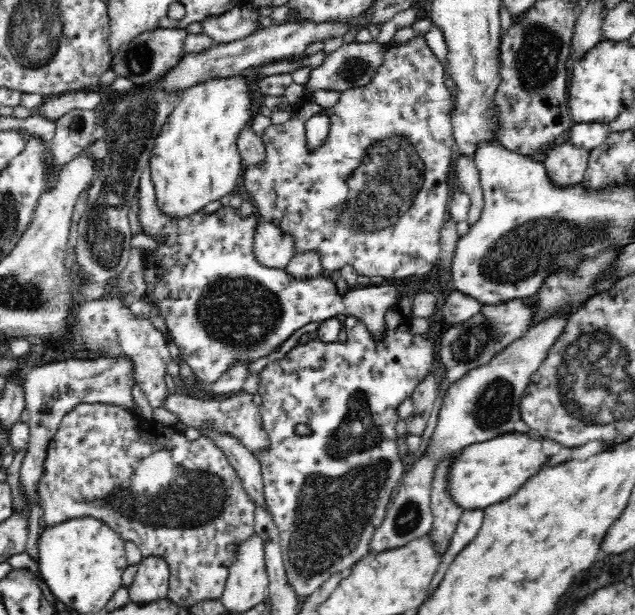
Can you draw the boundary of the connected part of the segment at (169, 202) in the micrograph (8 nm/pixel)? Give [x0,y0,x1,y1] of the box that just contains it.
[150,72,254,218]

